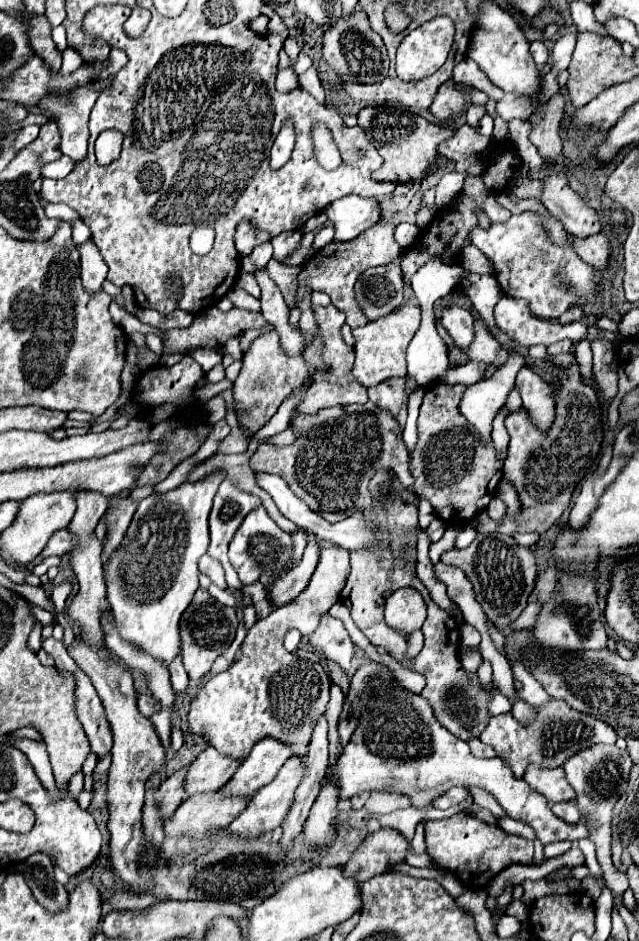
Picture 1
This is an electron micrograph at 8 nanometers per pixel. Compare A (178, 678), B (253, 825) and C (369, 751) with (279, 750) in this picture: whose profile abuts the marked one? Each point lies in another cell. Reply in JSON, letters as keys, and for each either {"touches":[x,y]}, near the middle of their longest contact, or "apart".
{"A":"apart","B":{"touches":[275,776]},"C":"apart"}

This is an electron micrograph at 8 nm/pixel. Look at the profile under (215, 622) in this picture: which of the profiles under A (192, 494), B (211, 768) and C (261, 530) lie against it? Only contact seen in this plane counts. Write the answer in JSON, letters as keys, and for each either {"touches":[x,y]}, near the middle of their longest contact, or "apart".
{"A":{"touches":[180,618]},"B":"apart","C":"apart"}

